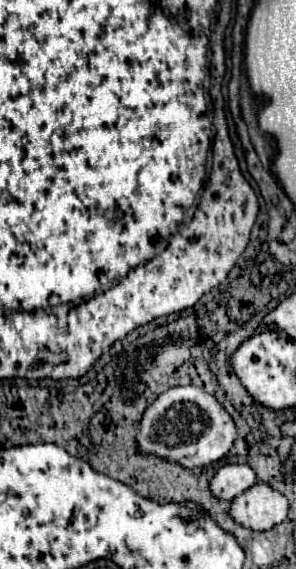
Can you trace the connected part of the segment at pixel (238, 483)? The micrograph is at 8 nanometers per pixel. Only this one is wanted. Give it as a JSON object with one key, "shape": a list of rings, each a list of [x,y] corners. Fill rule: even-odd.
{"shape":[[[226,464],[210,478],[210,492],[218,500],[234,500],[238,494],[256,484],[256,474],[248,464]]]}

